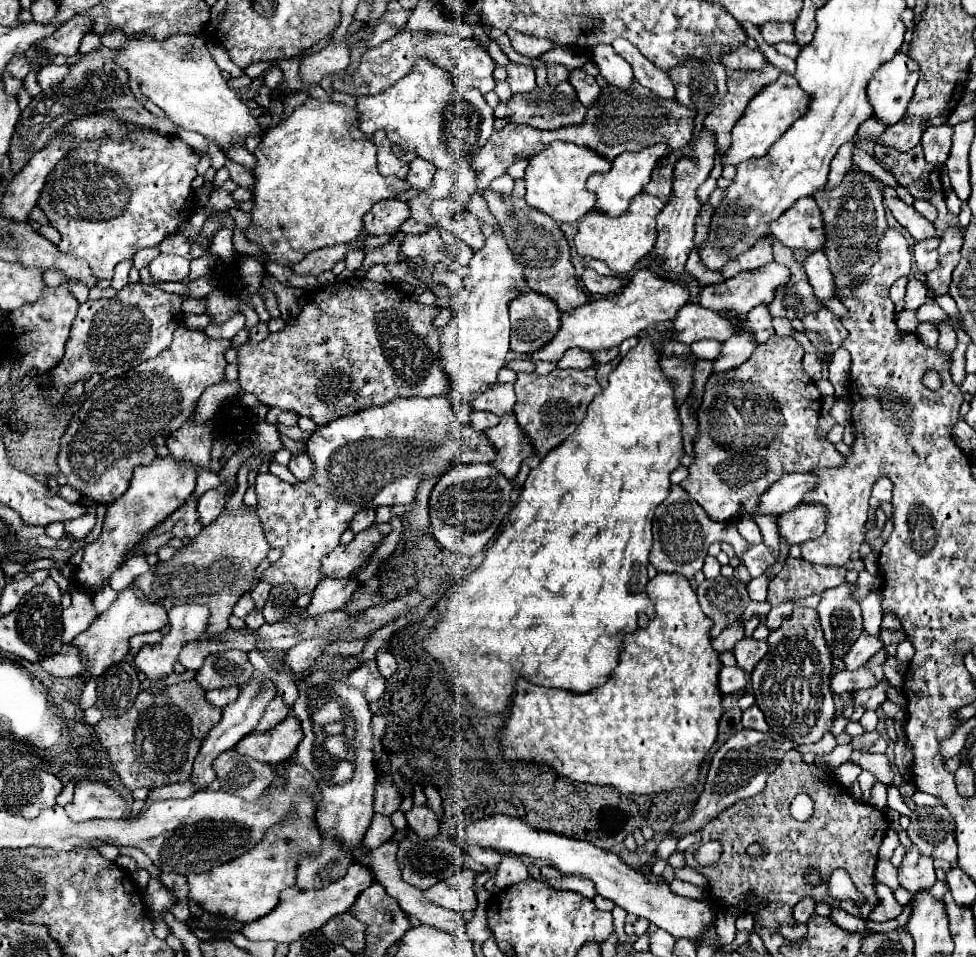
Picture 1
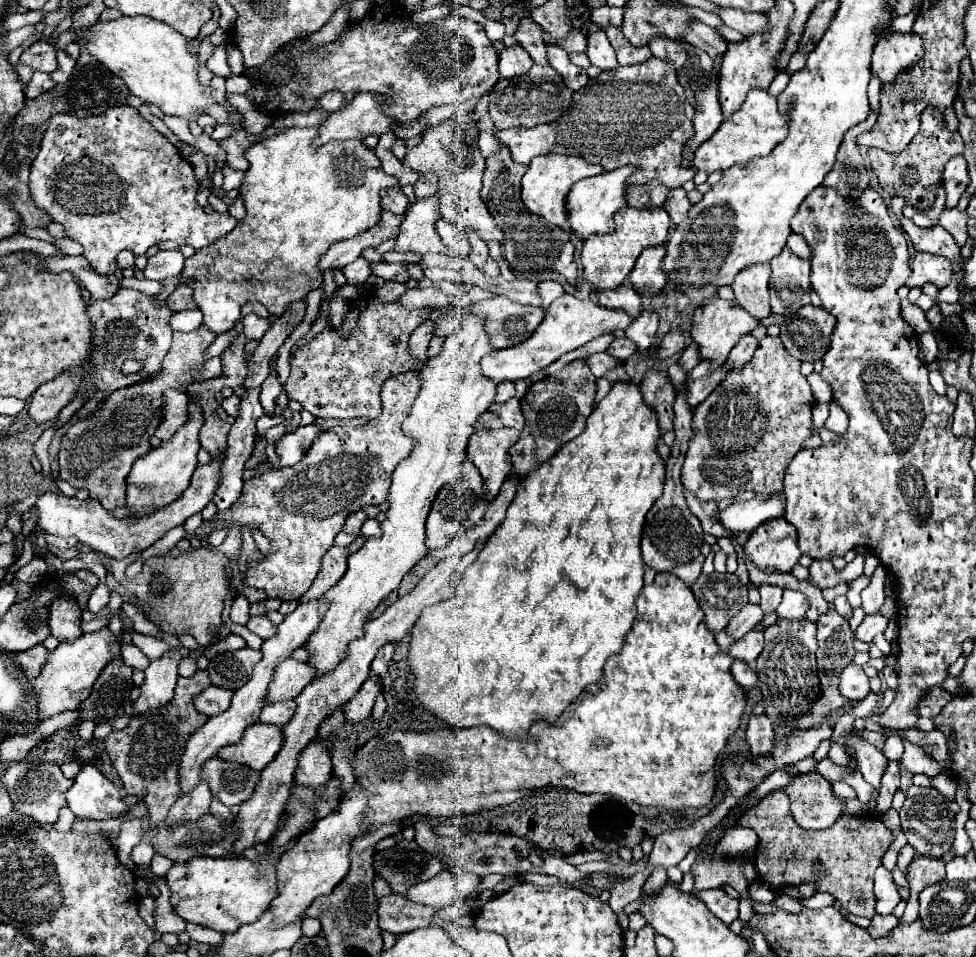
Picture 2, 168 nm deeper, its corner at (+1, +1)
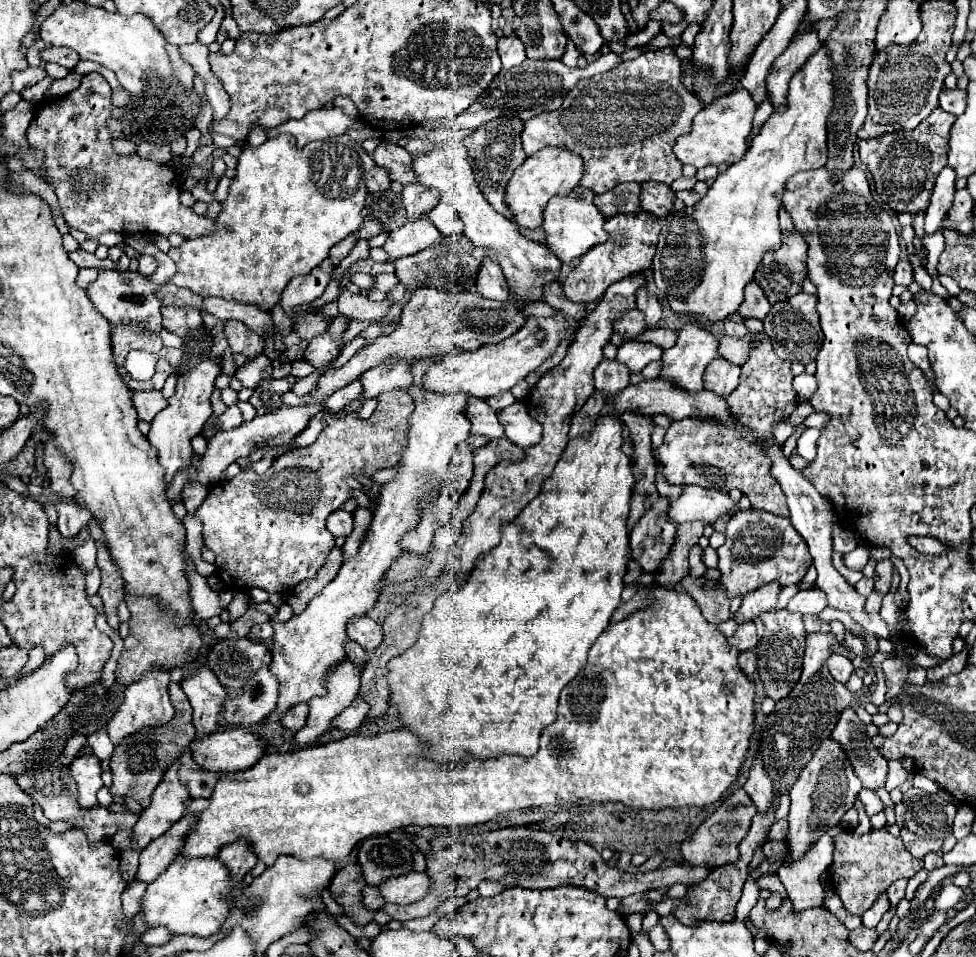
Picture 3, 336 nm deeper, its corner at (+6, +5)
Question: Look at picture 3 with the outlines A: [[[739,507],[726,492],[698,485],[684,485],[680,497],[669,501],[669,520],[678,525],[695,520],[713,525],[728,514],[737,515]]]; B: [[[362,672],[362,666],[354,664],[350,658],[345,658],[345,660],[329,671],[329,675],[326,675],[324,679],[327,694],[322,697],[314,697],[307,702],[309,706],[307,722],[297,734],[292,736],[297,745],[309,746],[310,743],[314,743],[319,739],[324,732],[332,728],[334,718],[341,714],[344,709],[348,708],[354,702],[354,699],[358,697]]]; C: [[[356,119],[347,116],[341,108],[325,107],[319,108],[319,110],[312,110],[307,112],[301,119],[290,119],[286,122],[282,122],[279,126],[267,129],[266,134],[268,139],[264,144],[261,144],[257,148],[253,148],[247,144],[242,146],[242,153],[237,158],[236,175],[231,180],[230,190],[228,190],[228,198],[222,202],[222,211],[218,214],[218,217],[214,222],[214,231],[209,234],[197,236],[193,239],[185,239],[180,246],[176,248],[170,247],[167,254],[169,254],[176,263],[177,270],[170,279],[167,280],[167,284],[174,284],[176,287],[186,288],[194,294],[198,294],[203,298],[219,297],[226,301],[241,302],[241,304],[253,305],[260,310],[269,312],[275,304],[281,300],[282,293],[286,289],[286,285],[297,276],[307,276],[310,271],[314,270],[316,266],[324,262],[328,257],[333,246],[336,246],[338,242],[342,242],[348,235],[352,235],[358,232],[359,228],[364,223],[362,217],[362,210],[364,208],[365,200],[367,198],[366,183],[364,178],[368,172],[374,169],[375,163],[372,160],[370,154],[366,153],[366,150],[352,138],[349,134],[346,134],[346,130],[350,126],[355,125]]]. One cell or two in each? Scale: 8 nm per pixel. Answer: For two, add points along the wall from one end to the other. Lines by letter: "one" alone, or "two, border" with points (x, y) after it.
A: one
B: one
C: two, border (345, 133), (311, 141), (302, 147), (295, 144), (289, 133), (278, 133), (268, 139)

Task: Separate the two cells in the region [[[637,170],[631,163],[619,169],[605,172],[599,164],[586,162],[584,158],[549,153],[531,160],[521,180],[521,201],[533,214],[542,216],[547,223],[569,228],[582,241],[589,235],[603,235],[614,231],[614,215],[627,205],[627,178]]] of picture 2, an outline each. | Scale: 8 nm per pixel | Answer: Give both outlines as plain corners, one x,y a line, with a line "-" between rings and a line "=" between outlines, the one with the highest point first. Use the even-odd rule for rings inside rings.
549,153
531,160
528,170
521,180
521,201
533,214
542,216
547,223
568,228
567,193
575,182
582,178
604,172
599,164
586,162
584,158
565,154
=
631,163
619,169
582,178
567,193
568,228
582,241
589,235
603,235
614,231
614,215
627,205
627,178
637,170

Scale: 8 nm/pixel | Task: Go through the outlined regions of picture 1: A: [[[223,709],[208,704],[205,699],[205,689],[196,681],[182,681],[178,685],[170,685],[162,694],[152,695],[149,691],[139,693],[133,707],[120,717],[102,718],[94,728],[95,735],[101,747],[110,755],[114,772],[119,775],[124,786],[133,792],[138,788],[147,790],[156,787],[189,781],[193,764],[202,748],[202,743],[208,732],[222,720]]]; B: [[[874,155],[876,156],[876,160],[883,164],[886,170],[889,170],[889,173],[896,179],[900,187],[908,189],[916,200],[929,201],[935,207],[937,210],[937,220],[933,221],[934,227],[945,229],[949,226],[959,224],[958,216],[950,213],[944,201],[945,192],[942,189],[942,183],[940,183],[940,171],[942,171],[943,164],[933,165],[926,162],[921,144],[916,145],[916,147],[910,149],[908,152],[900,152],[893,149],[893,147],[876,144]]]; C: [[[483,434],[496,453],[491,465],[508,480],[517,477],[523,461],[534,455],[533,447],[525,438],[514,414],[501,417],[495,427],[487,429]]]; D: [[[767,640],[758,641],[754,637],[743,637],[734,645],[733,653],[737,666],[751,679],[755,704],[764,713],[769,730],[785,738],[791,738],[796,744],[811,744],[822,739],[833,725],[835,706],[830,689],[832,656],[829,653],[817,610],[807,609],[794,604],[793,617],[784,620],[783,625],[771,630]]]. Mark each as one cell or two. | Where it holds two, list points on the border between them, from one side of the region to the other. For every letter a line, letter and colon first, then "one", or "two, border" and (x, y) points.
A: one
B: one
C: one
D: two, border (767, 640), (765, 655), (748, 675)

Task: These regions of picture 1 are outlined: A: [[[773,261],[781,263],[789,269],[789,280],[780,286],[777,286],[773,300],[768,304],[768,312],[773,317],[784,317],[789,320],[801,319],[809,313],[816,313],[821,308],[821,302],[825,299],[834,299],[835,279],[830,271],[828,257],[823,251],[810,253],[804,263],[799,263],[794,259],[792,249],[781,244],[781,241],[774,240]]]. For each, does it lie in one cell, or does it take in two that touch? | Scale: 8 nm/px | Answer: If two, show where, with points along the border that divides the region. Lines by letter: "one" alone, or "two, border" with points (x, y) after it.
A: two, border (803, 264), (802, 266), (812, 290), (821, 301)

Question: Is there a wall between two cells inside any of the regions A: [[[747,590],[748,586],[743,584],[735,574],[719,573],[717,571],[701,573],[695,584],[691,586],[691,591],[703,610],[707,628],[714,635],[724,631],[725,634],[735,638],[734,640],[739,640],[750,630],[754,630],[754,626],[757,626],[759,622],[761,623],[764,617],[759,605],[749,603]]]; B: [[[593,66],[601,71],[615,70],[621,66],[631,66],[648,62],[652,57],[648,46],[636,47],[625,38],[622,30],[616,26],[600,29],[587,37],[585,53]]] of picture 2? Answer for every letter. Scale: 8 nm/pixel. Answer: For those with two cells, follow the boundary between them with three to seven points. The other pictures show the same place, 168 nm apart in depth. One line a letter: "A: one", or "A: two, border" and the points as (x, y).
A: two, border (748, 603), (726, 624), (724, 631)
B: two, border (604, 30), (614, 50), (615, 58), (620, 64)

